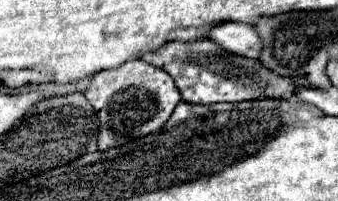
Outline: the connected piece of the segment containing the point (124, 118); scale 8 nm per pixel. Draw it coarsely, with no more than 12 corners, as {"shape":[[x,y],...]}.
{"shape":[[138,59],[98,71],[84,95],[98,151],[156,133],[180,103]]}

